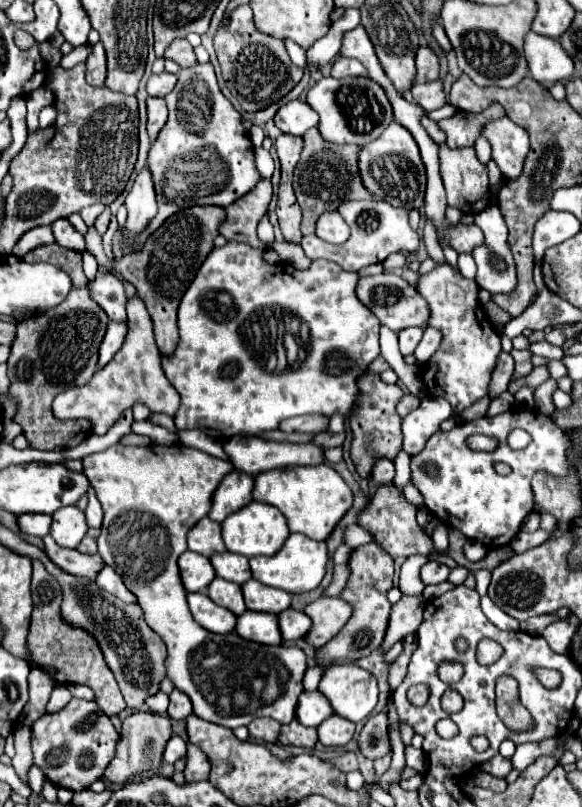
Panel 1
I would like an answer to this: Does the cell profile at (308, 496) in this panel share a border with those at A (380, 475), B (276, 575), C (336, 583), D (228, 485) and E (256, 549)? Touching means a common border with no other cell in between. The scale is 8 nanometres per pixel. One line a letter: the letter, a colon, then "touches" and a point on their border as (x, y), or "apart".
A: apart
B: touches (307, 536)
C: apart
D: touches (252, 489)
E: touches (277, 509)

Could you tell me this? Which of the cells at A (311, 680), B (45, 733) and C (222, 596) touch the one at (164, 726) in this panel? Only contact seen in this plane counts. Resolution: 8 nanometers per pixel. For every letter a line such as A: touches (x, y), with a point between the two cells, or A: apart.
A: apart
B: touches (113, 755)
C: apart

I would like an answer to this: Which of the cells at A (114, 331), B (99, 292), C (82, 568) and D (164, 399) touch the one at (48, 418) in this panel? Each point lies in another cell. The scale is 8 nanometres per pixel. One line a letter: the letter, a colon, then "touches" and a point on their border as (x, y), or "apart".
A: touches (100, 343)
B: touches (97, 303)
C: apart
D: touches (72, 418)

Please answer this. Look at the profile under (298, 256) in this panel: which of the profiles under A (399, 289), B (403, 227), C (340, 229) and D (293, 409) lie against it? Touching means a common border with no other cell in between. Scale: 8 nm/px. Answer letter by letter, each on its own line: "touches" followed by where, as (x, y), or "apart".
A: apart
B: touches (305, 253)
C: apart
D: touches (296, 267)

